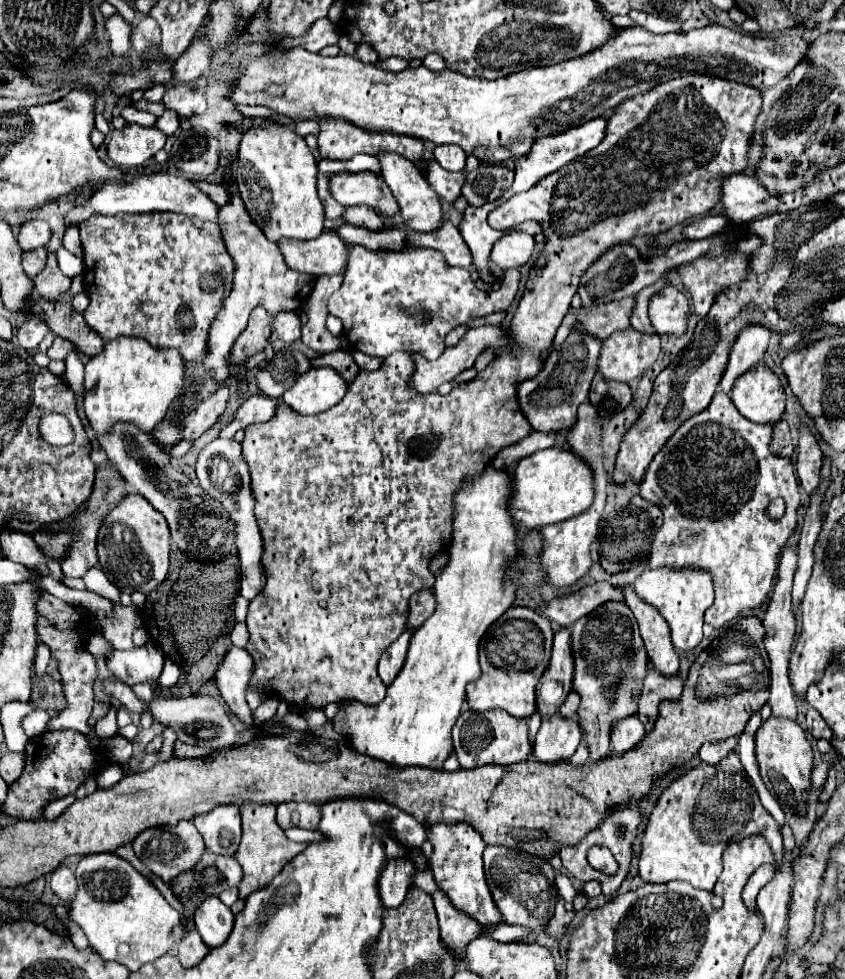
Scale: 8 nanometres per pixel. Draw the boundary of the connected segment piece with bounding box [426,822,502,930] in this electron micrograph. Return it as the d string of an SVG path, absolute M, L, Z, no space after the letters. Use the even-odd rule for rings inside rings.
M468 822L456 824L434 824L426 828L428 842L434 852L430 858L430 868L434 874L436 886L450 898L456 910L462 910L466 916L476 920L484 930L502 924L500 912L496 912L496 904L488 892L484 868L482 868L482 852L486 848L482 836Z

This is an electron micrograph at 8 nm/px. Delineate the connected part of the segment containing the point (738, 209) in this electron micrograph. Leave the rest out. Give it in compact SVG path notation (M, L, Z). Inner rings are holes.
M748 174L726 176L720 188L720 204L734 224L748 224L774 212L778 206L778 198L770 196L768 190L760 188L760 182Z

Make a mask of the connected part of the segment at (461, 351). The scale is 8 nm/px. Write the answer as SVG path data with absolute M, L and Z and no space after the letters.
M486 324L486 326L480 326L480 328L470 328L470 330L462 336L462 340L460 340L456 346L448 346L448 348L442 352L442 356L440 356L438 360L434 360L434 362L422 360L422 358L418 358L418 356L412 354L412 358L414 358L414 362L416 362L416 372L414 372L414 376L412 376L412 386L414 386L420 394L430 394L430 392L434 392L440 384L452 382L460 372L472 368L474 362L476 362L476 358L478 358L484 350L490 348L490 350L494 350L494 352L498 354L500 350L508 348L508 342L506 342L508 336L506 336L506 334L508 334L506 328Z

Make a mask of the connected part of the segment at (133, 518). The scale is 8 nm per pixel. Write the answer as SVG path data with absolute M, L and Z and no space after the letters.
M126 494L120 504L108 512L98 532L98 560L108 580L122 592L152 592L168 574L170 530L166 518L152 508L140 494Z

